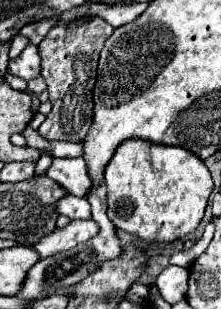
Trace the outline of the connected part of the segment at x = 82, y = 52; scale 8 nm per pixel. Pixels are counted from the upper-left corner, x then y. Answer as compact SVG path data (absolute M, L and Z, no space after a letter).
M76 17L74 21L54 25L38 45L42 57L42 77L48 85L52 103L52 111L38 127L38 133L44 139L84 141L88 127L92 125L92 89L96 83L98 55L112 31L114 27L100 17Z

